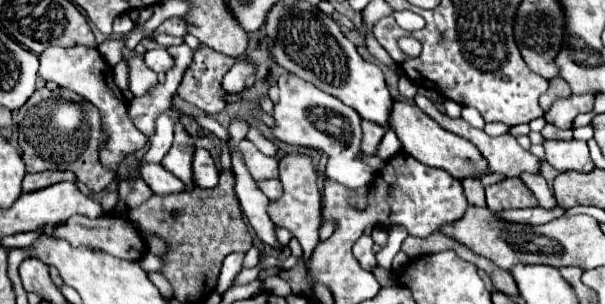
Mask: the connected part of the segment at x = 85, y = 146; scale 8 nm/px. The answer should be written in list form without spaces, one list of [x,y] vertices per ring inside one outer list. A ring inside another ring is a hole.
[[[36,89],[34,95],[28,99],[24,107],[18,111],[16,119],[18,127],[18,145],[22,149],[22,159],[26,163],[28,173],[40,173],[40,171],[74,171],[80,183],[86,183],[94,193],[100,193],[104,187],[110,185],[110,181],[116,177],[112,171],[106,171],[98,161],[98,145],[102,141],[100,133],[100,115],[98,109],[88,103],[86,99],[66,93],[66,91],[50,91],[50,89]],[[62,103],[78,103],[82,107],[82,125],[80,129],[66,133],[54,127],[54,109]]]

